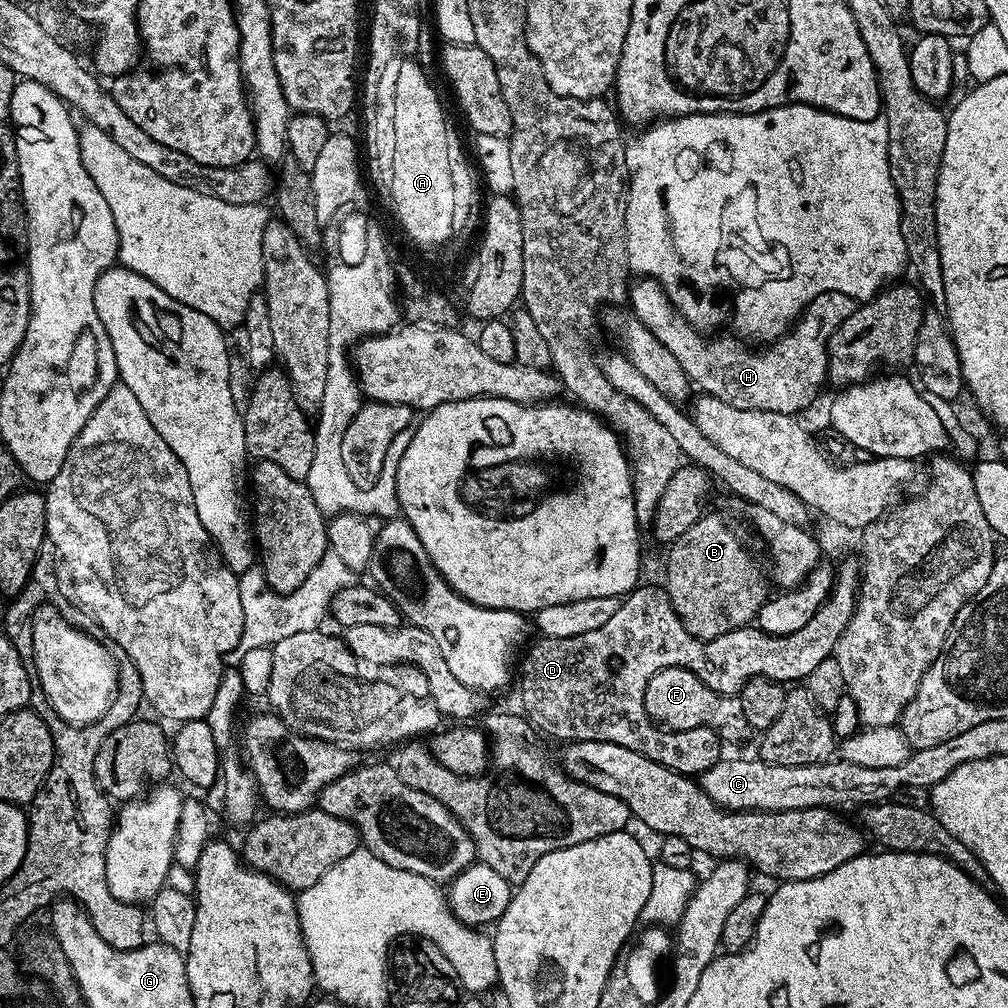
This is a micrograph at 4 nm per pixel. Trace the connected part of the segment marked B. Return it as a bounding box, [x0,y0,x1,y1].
[662,516,769,640]

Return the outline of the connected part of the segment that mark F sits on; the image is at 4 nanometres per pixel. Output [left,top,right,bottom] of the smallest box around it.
[645,667,750,745]

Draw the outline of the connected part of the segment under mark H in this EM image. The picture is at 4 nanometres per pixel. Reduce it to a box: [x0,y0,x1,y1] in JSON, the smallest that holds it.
[630,278,858,416]

